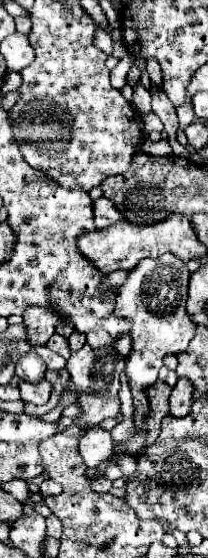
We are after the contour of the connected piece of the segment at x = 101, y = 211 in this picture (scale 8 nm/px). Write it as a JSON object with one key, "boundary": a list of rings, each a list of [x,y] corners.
{"boundary":[[[100,197],[98,201],[94,201],[96,229],[104,229],[104,227],[108,227],[108,225],[112,225],[112,223],[116,223],[120,219],[124,219],[124,213],[114,201],[110,201],[106,197]]]}

